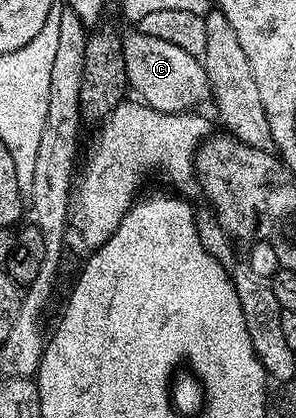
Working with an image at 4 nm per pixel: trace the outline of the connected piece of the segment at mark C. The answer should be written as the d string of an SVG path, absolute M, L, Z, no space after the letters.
M133 29L124 32L121 48L132 94L134 91L137 94L134 96L151 109L159 109L168 115L179 115L192 112L200 108L197 107L200 103L211 99L204 62L198 56L179 49L179 45L171 45L171 41L163 41L140 29Z

